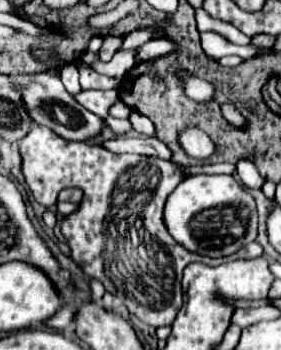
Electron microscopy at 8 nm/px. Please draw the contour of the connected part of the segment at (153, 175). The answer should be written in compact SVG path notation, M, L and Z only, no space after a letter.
M41 124L21 140L19 154L25 182L41 206L55 205L63 188L77 186L83 190L79 208L61 222L61 234L69 244L73 262L89 278L97 278L107 292L111 288L131 314L153 328L169 326L175 320L183 302L181 276L189 262L199 260L215 266L227 260L263 254L263 248L253 242L251 246L243 246L235 256L209 258L187 250L171 238L163 224L163 206L171 190L183 180L181 170L173 162L135 154L113 154L95 144L71 142Z

